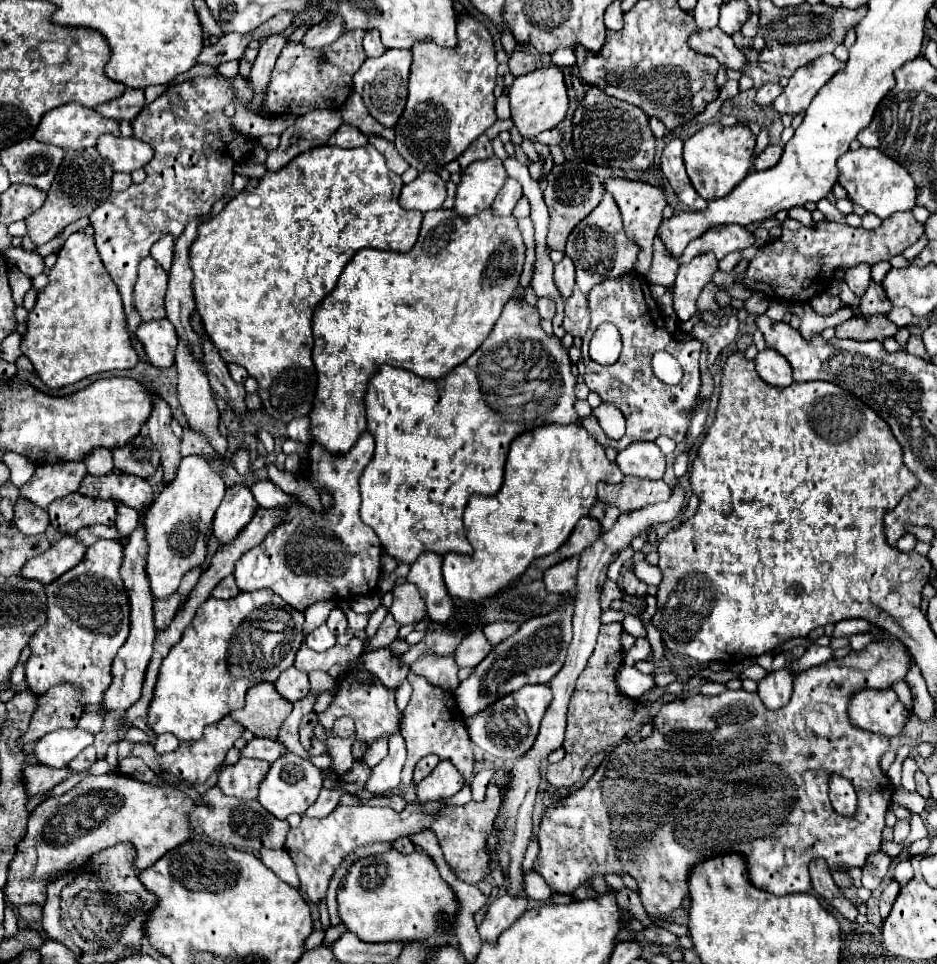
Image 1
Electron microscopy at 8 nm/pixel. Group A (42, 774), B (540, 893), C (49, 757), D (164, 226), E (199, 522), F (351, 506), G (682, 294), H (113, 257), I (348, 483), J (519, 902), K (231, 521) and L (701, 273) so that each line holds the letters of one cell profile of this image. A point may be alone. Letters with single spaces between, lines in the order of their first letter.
A
B
C
D H
E
F I
G L
J
K

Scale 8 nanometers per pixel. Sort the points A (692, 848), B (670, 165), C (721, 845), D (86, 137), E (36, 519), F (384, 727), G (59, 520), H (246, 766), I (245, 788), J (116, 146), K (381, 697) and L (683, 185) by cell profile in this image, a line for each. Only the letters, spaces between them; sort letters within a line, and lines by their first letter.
A C
B L
D
E
F K
G
H I
J

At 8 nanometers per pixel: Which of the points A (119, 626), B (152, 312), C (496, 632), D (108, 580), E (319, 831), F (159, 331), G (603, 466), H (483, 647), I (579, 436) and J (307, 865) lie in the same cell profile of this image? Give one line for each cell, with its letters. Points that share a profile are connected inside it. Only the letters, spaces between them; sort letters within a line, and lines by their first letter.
A D
B
C
E J
F
G I
H

